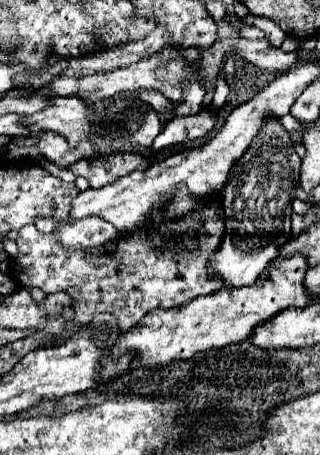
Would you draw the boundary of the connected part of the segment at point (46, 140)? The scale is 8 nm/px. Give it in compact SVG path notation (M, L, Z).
M41 131L37 137L39 137L39 143L37 143L39 153L41 153L41 155L47 155L45 159L53 161L53 163L59 165L59 167L69 167L69 165L73 165L75 161L87 157L87 155L81 153L79 149L71 147L65 137L61 137L61 135L53 133L53 131Z

